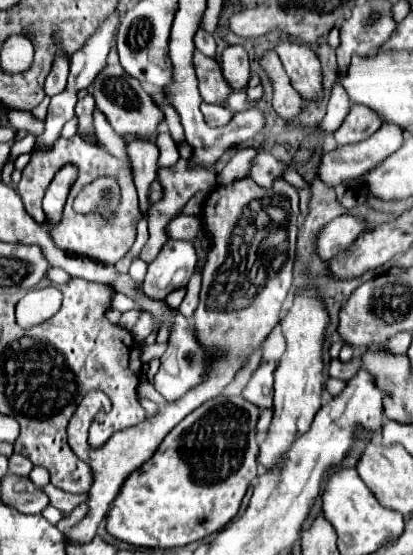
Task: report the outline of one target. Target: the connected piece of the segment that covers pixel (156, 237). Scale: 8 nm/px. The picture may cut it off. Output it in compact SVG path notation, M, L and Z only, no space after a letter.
M179 159L177 161L177 165L173 165L171 169L161 169L159 171L159 181L163 183L163 187L165 187L165 195L163 195L163 199L159 201L159 203L155 203L153 205L153 209L151 209L151 213L149 213L149 217L147 217L147 221L149 221L149 241L143 245L143 249L141 249L141 253L139 253L139 257L145 261L145 263L151 263L155 257L157 257L157 253L159 253L159 249L165 245L165 241L167 241L167 235L165 235L165 225L175 217L175 215L179 215L181 213L181 207L189 201L189 197L193 197L197 191L201 191L201 189L213 189L215 187L215 173L209 173L207 169L197 169L197 167L191 167L189 163L187 163L187 159Z

